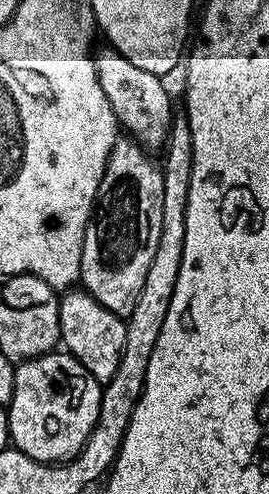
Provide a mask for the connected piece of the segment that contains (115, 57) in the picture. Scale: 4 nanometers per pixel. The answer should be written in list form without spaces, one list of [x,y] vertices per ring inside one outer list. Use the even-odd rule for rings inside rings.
[[[105,46],[101,53],[96,53],[93,61],[97,71],[99,86],[103,86],[103,94],[107,94],[107,102],[111,102],[111,110],[115,114],[118,125],[125,128],[130,137],[146,150],[164,149],[169,138],[169,127],[173,124],[175,109],[169,101],[169,92],[165,89],[166,81],[147,70],[139,70],[126,56]]]

